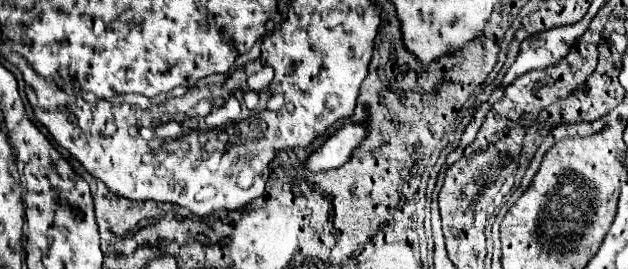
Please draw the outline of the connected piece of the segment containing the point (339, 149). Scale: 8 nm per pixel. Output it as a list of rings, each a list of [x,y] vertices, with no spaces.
[[[364,124],[340,126],[332,136],[328,136],[324,140],[324,144],[320,148],[316,148],[314,152],[308,154],[304,168],[312,170],[312,172],[340,168],[342,164],[346,164],[352,158],[354,150],[366,140],[366,134],[368,134],[368,130]]]

